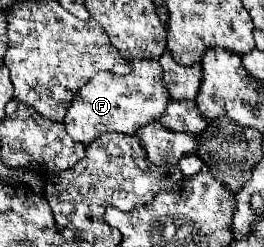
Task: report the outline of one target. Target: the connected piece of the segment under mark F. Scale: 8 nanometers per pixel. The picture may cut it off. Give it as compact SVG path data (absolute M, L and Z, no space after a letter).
M133 61L131 77L123 77L123 81L115 81L107 77L107 73L95 75L85 87L79 97L75 97L75 105L67 111L63 121L65 131L83 147L91 145L103 133L125 133L133 135L141 125L147 125L163 113L167 107L167 93L163 93L163 69L159 69L157 61Z

